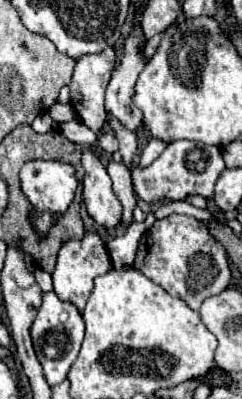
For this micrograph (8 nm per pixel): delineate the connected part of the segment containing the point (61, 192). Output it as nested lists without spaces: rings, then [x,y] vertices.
[[[34,160],[28,162],[22,172],[20,172],[20,184],[24,194],[28,196],[28,200],[34,206],[34,220],[32,224],[40,230],[46,232],[52,222],[70,206],[74,192],[76,192],[76,176],[74,176],[74,168],[62,162],[46,162],[46,160]]]

